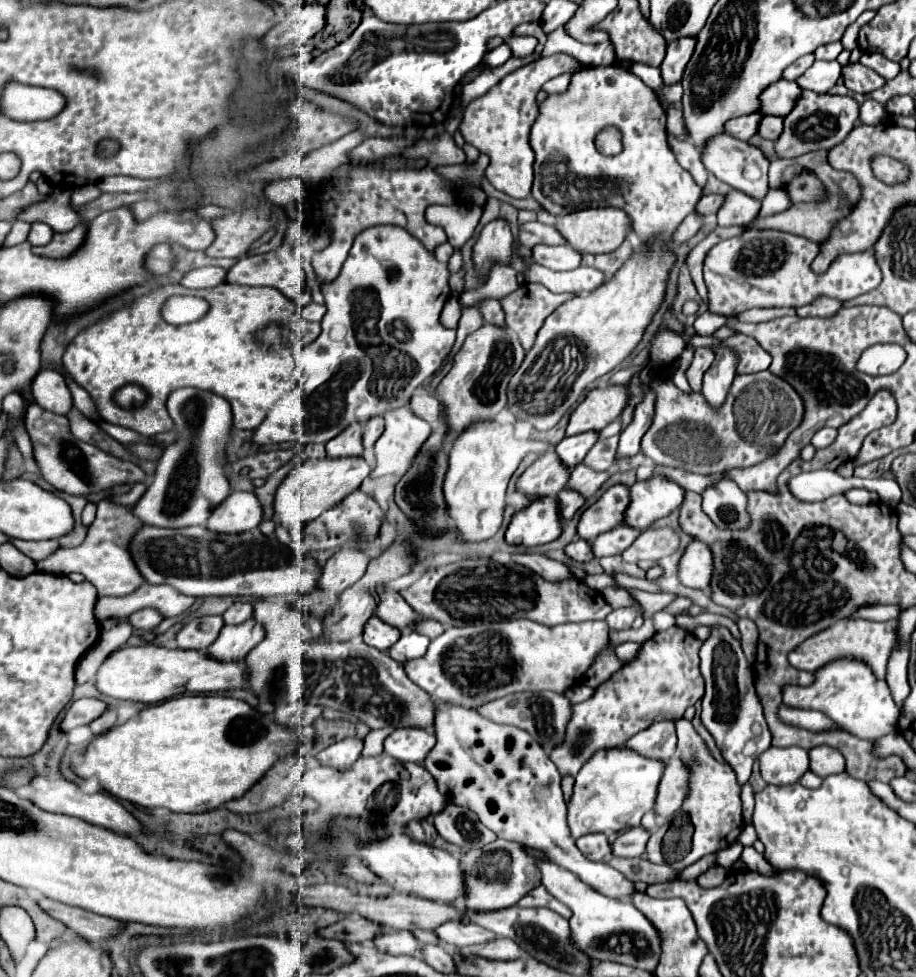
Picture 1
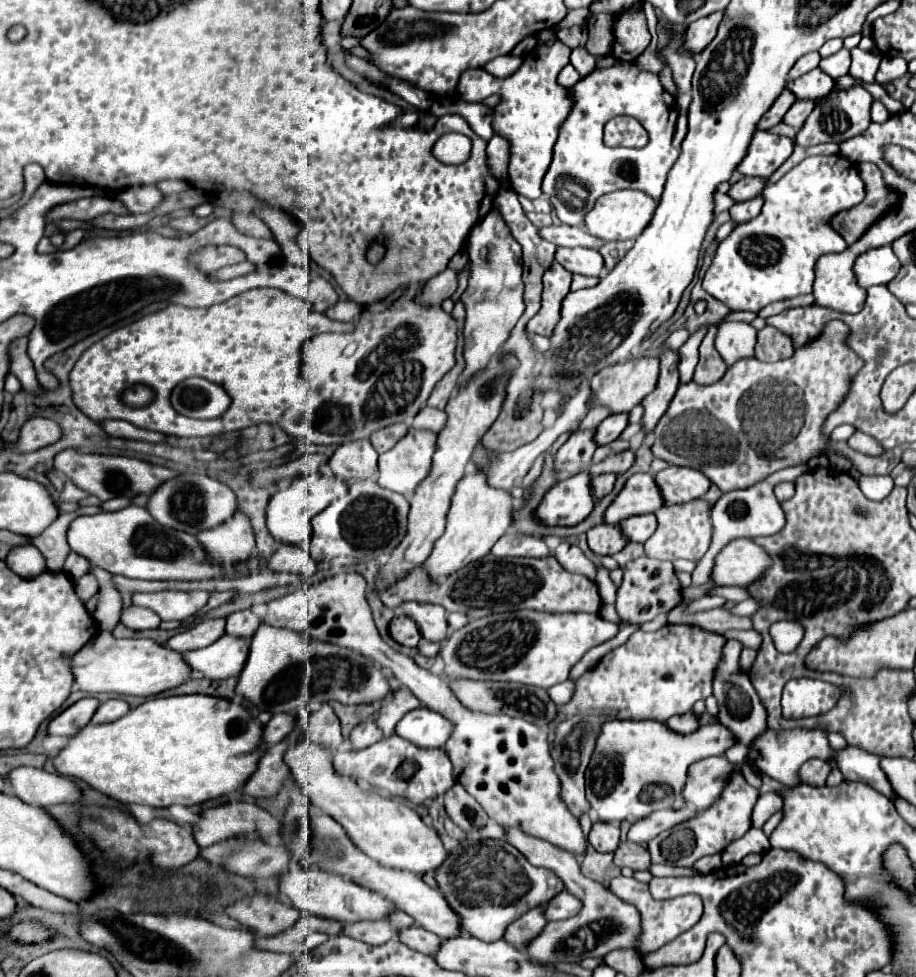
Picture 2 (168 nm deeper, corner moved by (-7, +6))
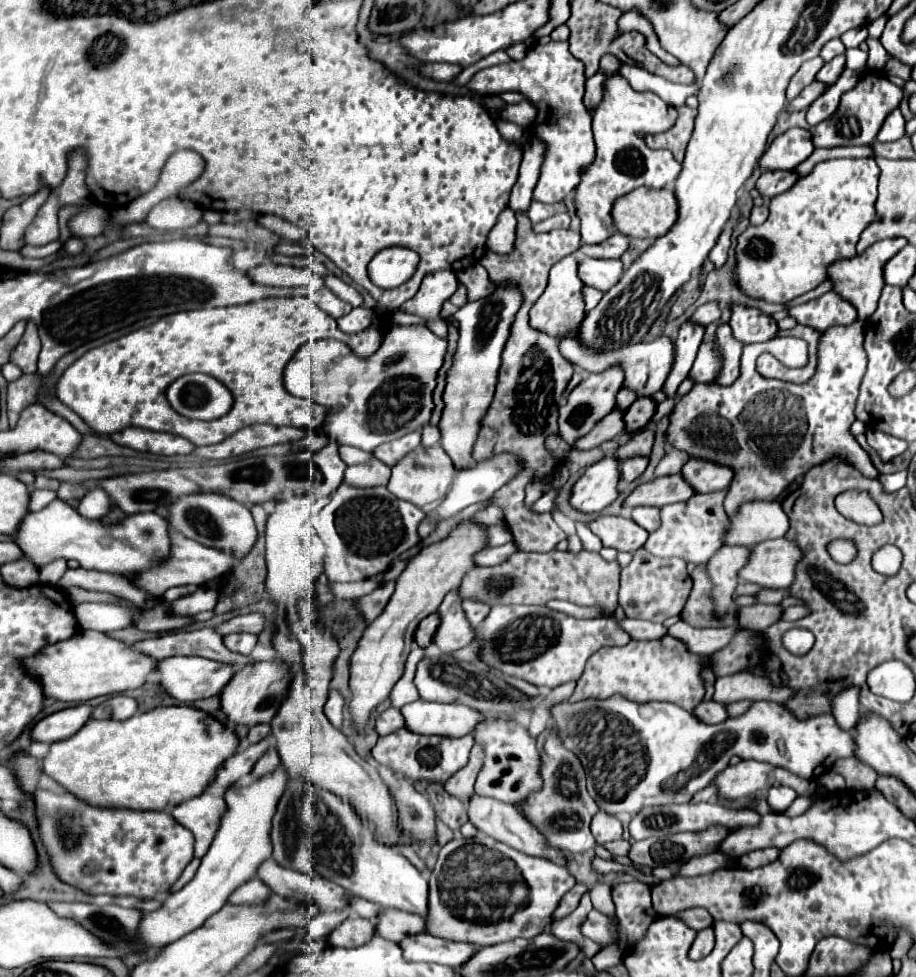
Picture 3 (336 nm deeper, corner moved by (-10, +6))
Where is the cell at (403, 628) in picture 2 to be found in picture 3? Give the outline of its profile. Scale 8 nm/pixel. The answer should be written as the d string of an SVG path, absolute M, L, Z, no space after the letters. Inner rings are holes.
M430 614L426 616L418 628L416 628L416 634L414 634L414 640L420 648L426 648L430 642L432 642L432 636L436 632L436 626L438 626L438 614Z

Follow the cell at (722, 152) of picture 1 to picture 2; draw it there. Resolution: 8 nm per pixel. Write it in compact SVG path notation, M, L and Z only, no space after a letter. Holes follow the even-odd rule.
M757 130L751 140L749 152L737 170L743 176L769 178L793 154L793 148L795 148L793 138Z

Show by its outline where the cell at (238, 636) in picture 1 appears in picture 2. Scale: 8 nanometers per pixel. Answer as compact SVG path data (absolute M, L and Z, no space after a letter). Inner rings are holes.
M225 634L207 648L185 652L183 660L191 668L193 678L225 680L243 670L247 656L249 642Z

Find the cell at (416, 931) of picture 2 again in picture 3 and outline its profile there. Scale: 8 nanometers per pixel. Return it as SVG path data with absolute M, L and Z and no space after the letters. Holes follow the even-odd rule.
M384 910L378 924L378 934L392 942L402 942L408 936L420 934L426 930L426 920L398 910Z

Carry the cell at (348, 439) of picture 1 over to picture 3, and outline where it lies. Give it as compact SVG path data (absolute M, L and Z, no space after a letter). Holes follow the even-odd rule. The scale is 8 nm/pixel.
M372 456L364 464L348 466L344 472L344 482L350 486L386 486L390 478L390 468Z

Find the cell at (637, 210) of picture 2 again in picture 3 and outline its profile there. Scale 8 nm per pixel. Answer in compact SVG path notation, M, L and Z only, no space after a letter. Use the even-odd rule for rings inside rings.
M636 188L624 196L620 196L612 210L610 210L614 228L628 236L630 240L634 238L660 238L668 232L672 222L676 220L676 200L672 198L672 188L664 190L652 190L652 188Z

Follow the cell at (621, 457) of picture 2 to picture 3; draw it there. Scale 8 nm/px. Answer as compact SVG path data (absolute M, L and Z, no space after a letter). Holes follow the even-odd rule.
M644 428L642 432L638 432L628 444L624 444L624 446L620 446L616 452L614 452L614 456L620 460L620 462L624 462L624 460L628 460L628 458L636 458L636 456L650 456L650 452L652 452L652 442L654 442L654 432L652 430L648 430L648 428Z

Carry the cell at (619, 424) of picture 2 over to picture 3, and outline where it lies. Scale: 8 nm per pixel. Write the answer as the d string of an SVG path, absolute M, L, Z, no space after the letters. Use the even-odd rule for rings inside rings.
M638 398L626 412L624 412L624 424L626 432L636 432L638 428L644 428L652 414L656 412L656 402L652 398Z

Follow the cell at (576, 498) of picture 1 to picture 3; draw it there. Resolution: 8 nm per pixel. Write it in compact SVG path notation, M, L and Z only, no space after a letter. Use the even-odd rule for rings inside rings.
M630 458L624 460L620 464L620 482L632 482L634 478L638 478L648 466L648 458Z

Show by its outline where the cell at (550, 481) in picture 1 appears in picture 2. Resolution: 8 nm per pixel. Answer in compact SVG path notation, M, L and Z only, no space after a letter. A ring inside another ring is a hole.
M595 428L573 432L569 440L555 454L555 468L563 476L573 476L577 472L589 470L593 452L597 448L593 438L595 438Z

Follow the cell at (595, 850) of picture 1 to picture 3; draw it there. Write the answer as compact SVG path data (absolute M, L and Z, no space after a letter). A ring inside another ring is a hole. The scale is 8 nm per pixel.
M598 812L596 818L592 818L592 834L598 844L614 842L614 840L622 838L622 824L616 816L606 814L606 812Z

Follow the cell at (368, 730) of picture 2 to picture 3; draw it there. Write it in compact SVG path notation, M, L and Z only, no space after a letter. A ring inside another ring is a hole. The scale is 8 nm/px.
M388 708L386 712L382 712L378 718L376 718L376 726L374 730L378 732L378 736L384 736L384 734L390 734L398 728L404 726L404 718L400 714L398 708Z

